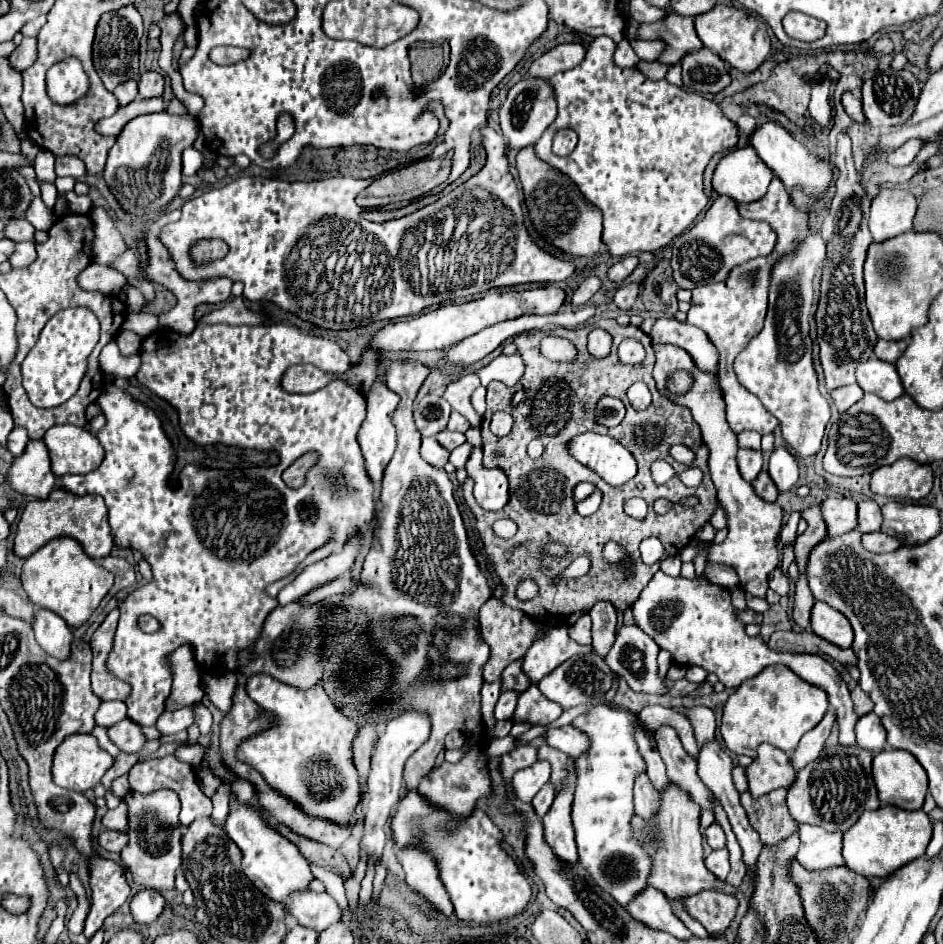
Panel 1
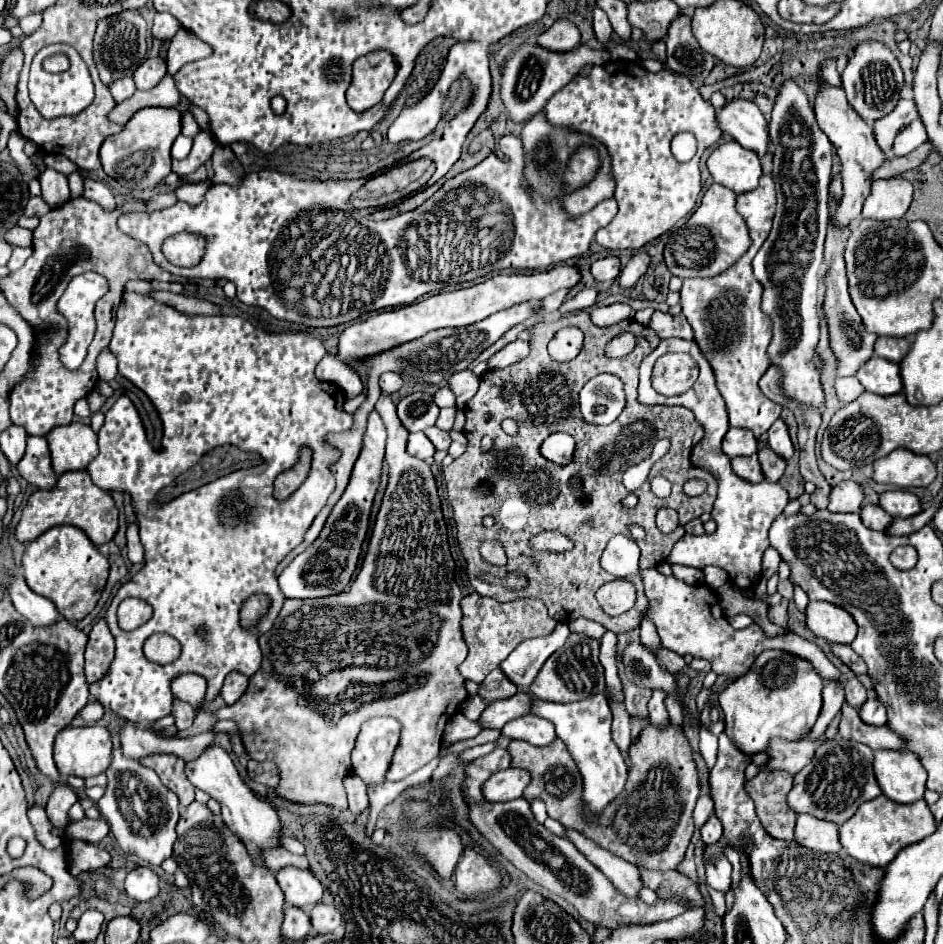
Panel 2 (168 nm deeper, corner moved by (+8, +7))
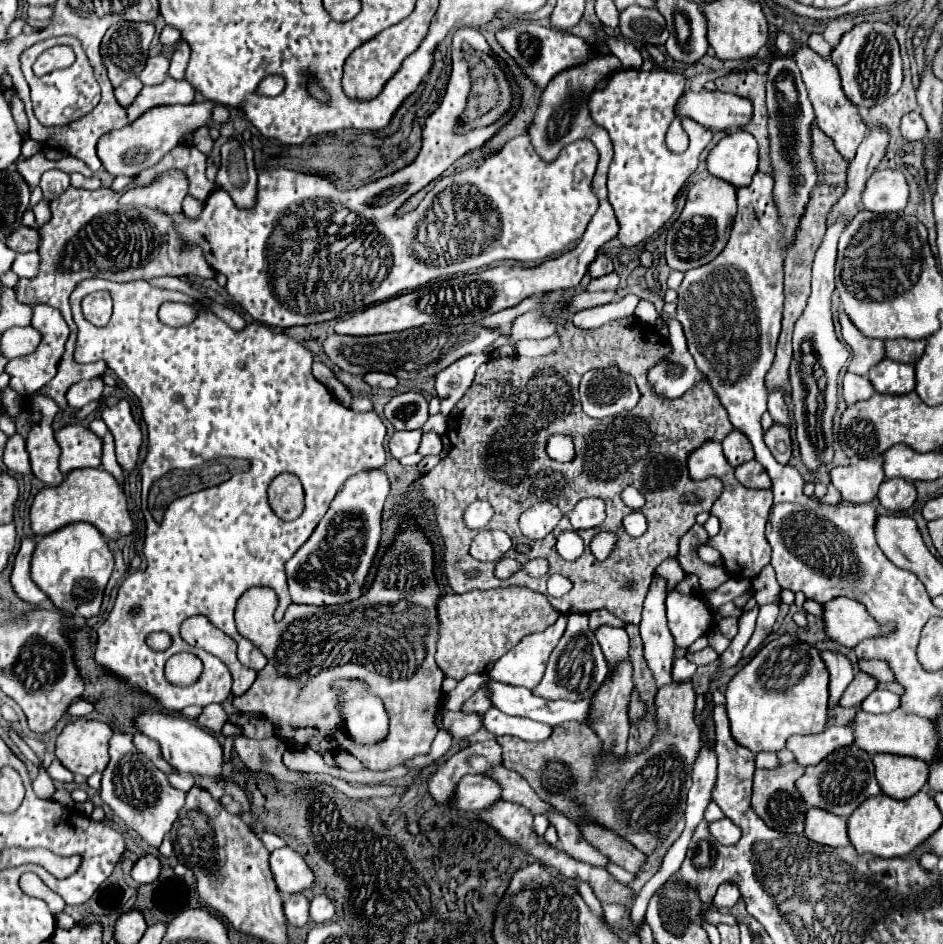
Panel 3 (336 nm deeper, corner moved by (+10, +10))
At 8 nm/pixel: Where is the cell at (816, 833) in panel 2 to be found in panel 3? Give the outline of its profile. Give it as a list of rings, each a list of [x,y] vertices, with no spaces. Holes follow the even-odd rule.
[[[809,808],[805,818],[805,836],[825,846],[847,846],[847,822],[821,808]]]

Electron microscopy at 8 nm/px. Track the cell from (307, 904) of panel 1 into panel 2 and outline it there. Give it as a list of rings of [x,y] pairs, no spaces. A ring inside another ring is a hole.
[[[285,867],[277,873],[277,883],[285,893],[287,905],[309,911],[313,905],[321,903],[323,887],[313,877],[311,871],[301,871],[295,867]]]

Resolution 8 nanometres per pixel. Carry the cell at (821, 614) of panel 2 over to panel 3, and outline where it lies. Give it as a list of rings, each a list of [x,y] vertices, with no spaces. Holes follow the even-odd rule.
[[[835,598],[827,602],[823,620],[827,636],[847,648],[855,648],[865,638],[893,632],[893,624],[889,624],[889,628],[881,628],[881,624],[869,616],[867,608],[851,598]]]

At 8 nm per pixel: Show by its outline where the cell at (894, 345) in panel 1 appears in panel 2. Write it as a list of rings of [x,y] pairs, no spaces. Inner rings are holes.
[[[879,337],[875,343],[875,355],[899,363],[907,353],[909,345],[911,343],[907,337]]]

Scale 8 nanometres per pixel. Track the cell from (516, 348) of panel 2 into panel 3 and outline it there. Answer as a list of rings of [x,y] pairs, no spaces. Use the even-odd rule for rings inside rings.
[[[559,332],[541,338],[541,340],[523,340],[517,342],[517,354],[523,356],[547,356],[549,352],[555,352],[561,346],[561,336]]]

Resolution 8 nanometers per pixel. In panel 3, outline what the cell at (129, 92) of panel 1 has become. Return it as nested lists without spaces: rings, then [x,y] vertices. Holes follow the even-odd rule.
[[[131,78],[131,80],[125,80],[119,88],[115,88],[115,98],[119,100],[119,104],[121,106],[129,106],[129,104],[133,104],[133,100],[137,98],[137,94],[141,92],[141,88],[143,88],[143,84],[141,84],[141,80],[139,78]]]

